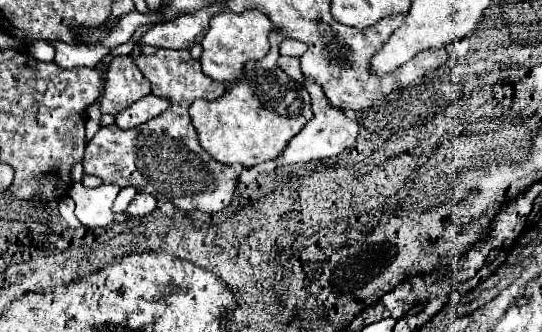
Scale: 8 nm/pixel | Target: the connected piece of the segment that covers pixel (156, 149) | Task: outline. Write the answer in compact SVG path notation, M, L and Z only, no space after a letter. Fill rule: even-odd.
M156 50L150 56L140 54L134 58L134 64L150 82L152 94L166 98L170 108L130 130L122 130L115 124L100 128L86 146L86 156L82 158L84 172L98 176L106 184L114 182L122 188L134 186L138 192L148 192L156 200L166 200L184 212L222 212L232 202L238 176L244 168L238 164L220 164L202 150L196 130L190 124L188 106L196 98L218 100L226 92L226 86L204 76L200 62L194 60L188 50Z

